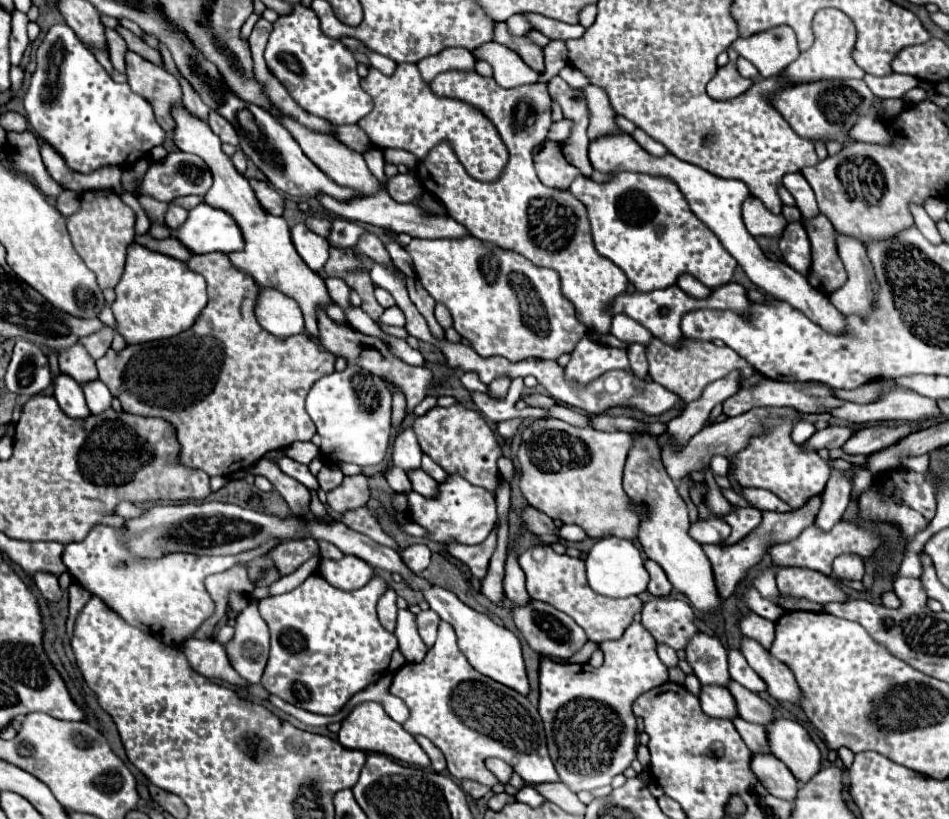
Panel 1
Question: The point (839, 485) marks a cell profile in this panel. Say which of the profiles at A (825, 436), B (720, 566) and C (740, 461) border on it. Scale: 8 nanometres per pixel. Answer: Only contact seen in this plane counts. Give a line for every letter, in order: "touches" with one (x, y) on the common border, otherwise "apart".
A: apart
B: touches (819, 508)
C: touches (826, 481)

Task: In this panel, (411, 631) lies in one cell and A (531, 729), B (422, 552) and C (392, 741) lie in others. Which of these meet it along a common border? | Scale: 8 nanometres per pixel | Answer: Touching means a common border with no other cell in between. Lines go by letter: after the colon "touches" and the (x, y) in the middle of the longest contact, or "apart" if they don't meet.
A: touches (420, 661)
B: apart
C: apart

